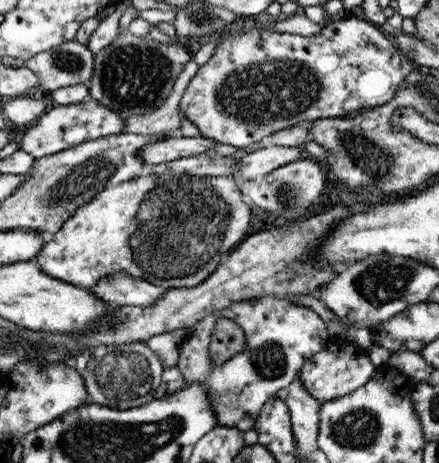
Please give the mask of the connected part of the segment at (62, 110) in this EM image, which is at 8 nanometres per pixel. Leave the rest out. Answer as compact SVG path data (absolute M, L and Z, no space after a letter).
M86 98L78 103L58 105L36 118L35 124L20 136L21 150L34 159L57 154L57 152L73 148L87 140L121 133L124 130L124 121L125 118L120 114L110 111L109 108L91 98Z

